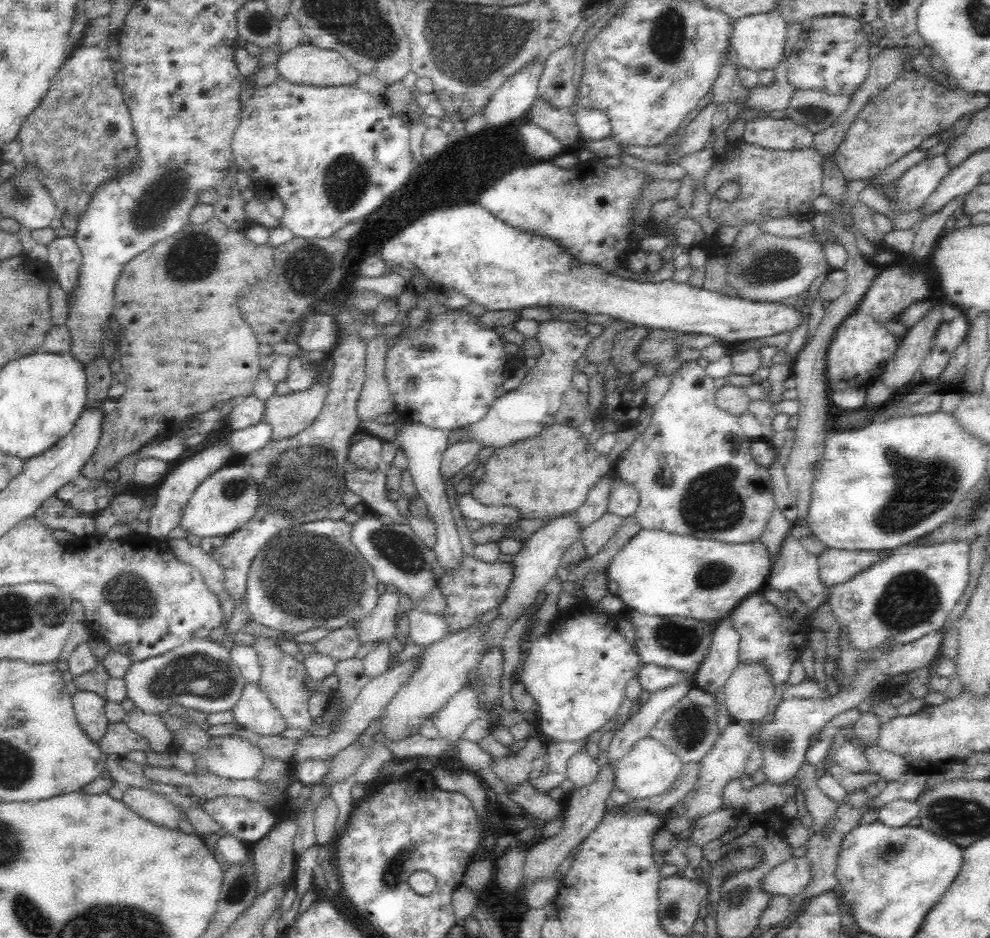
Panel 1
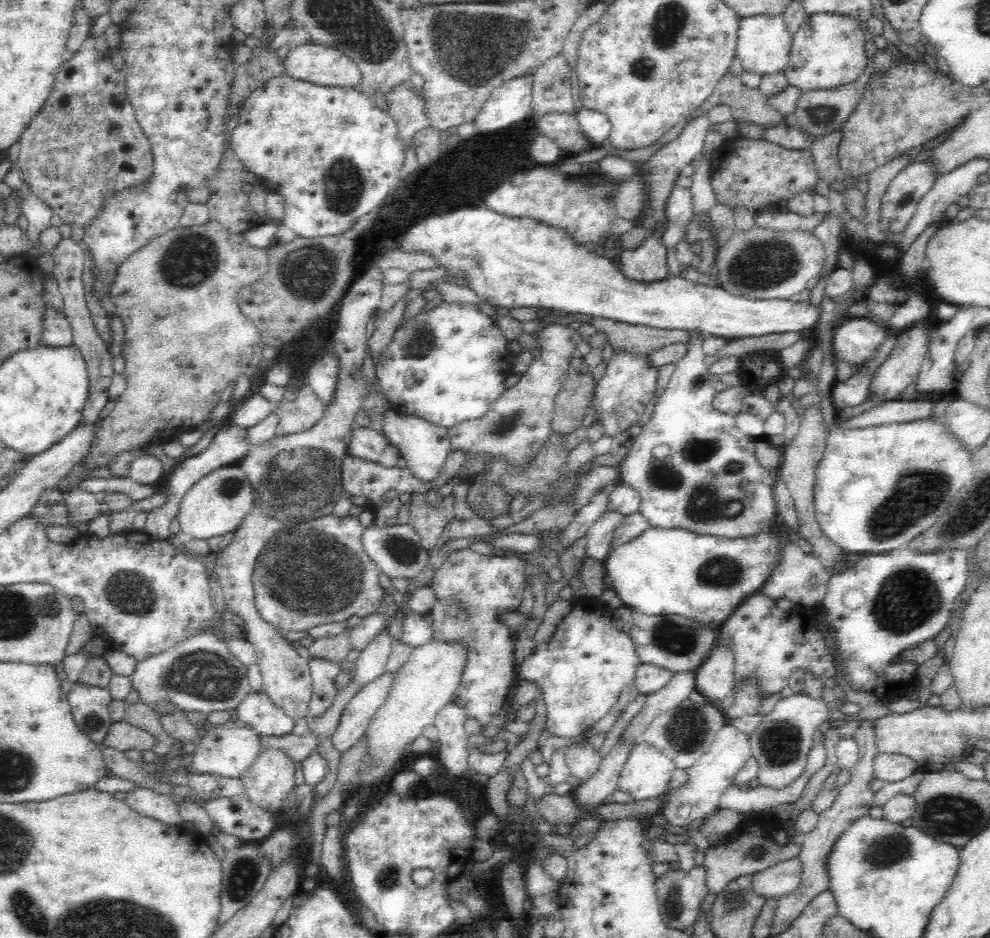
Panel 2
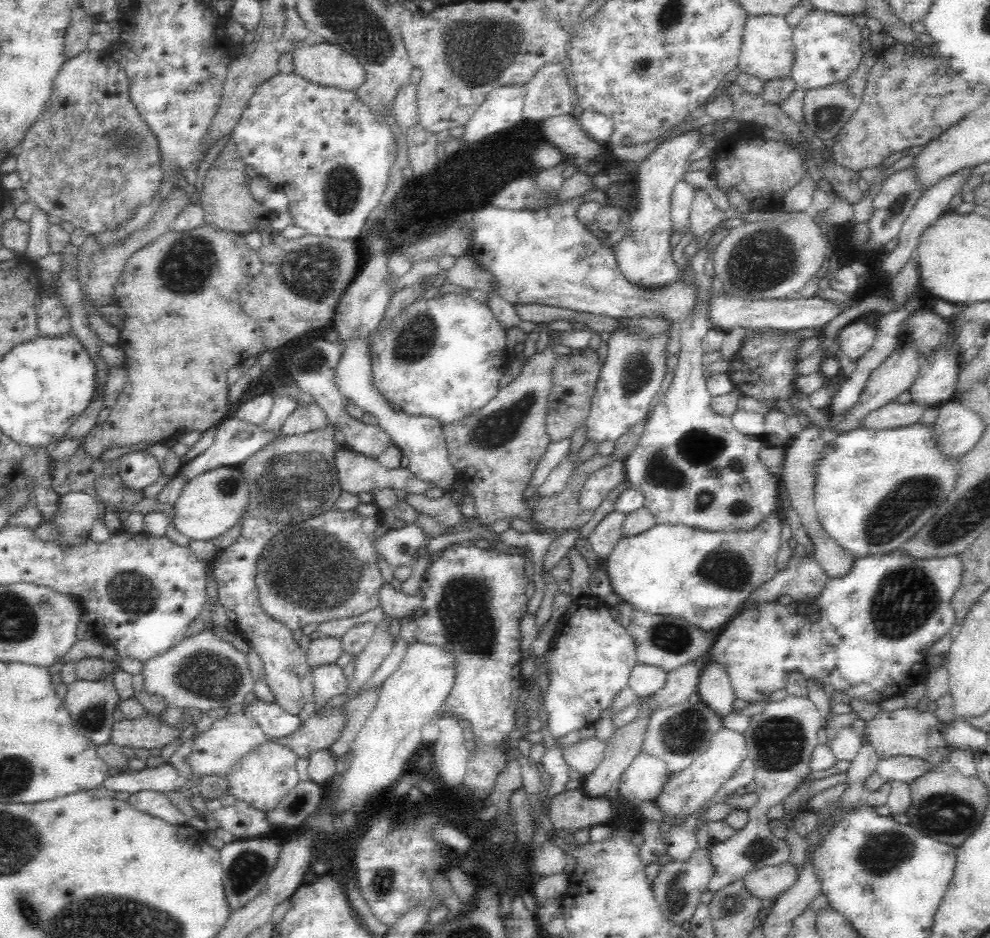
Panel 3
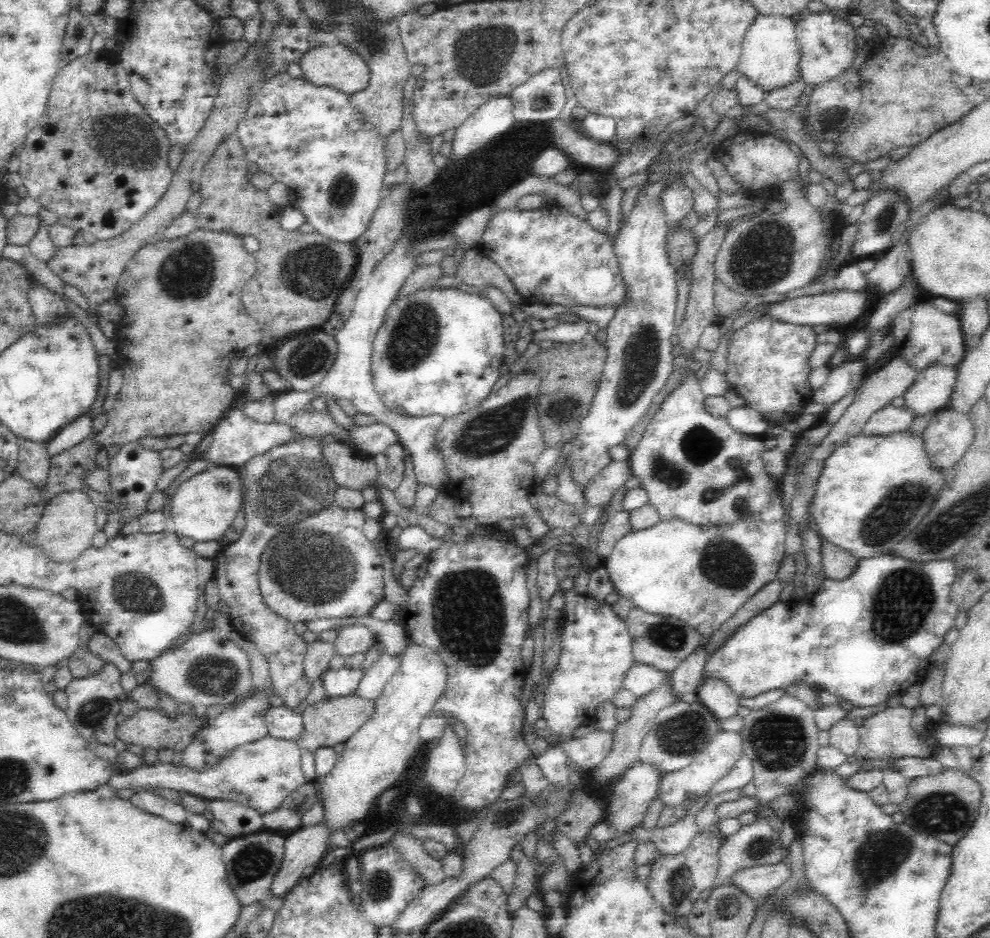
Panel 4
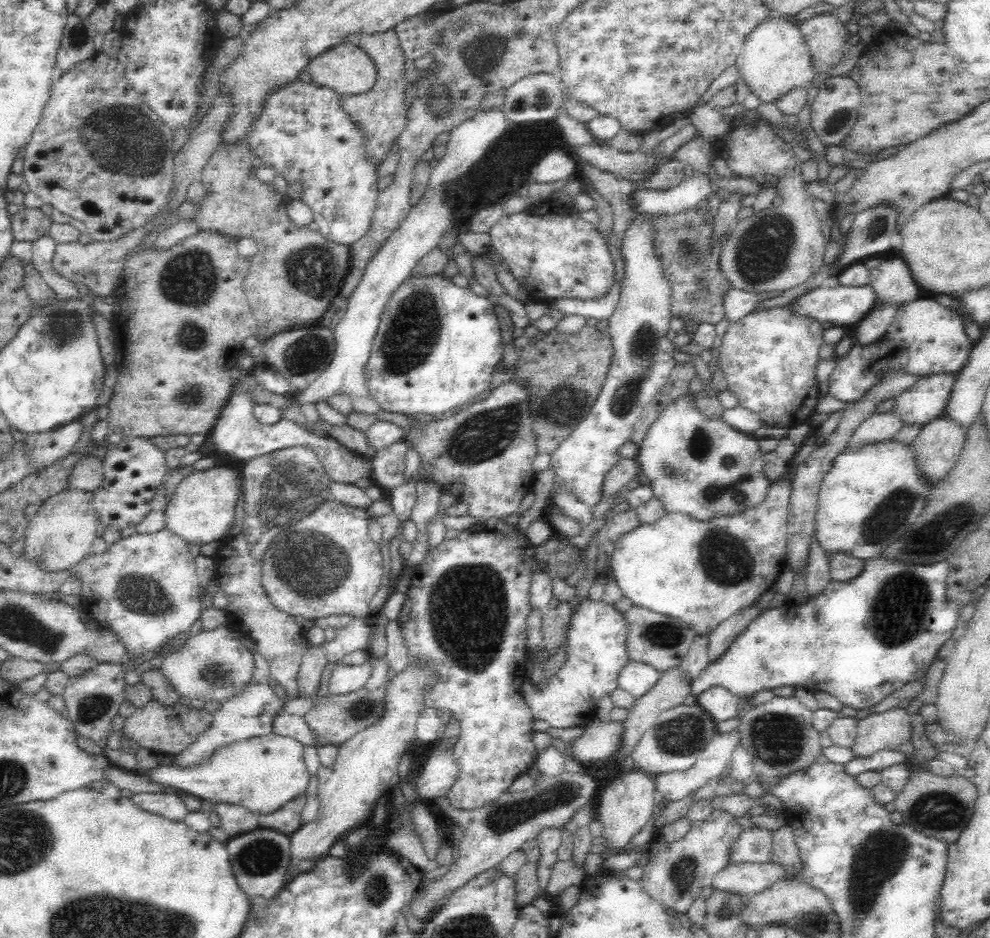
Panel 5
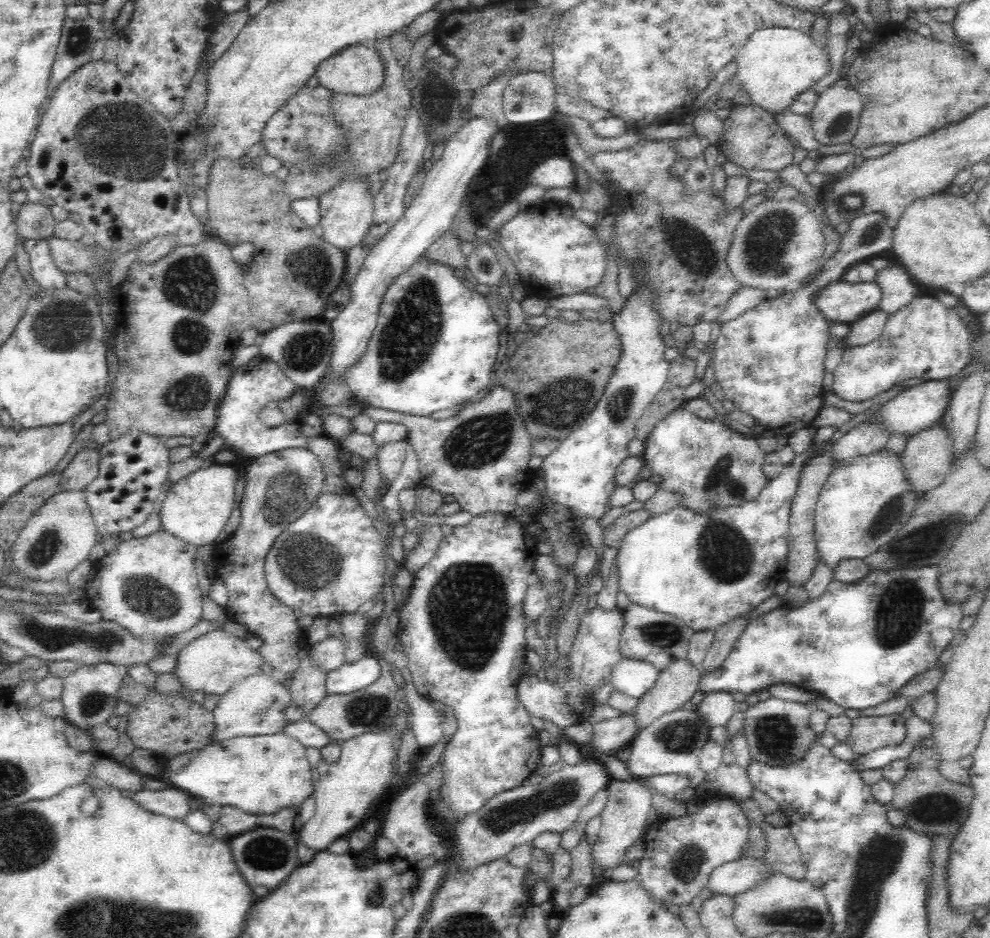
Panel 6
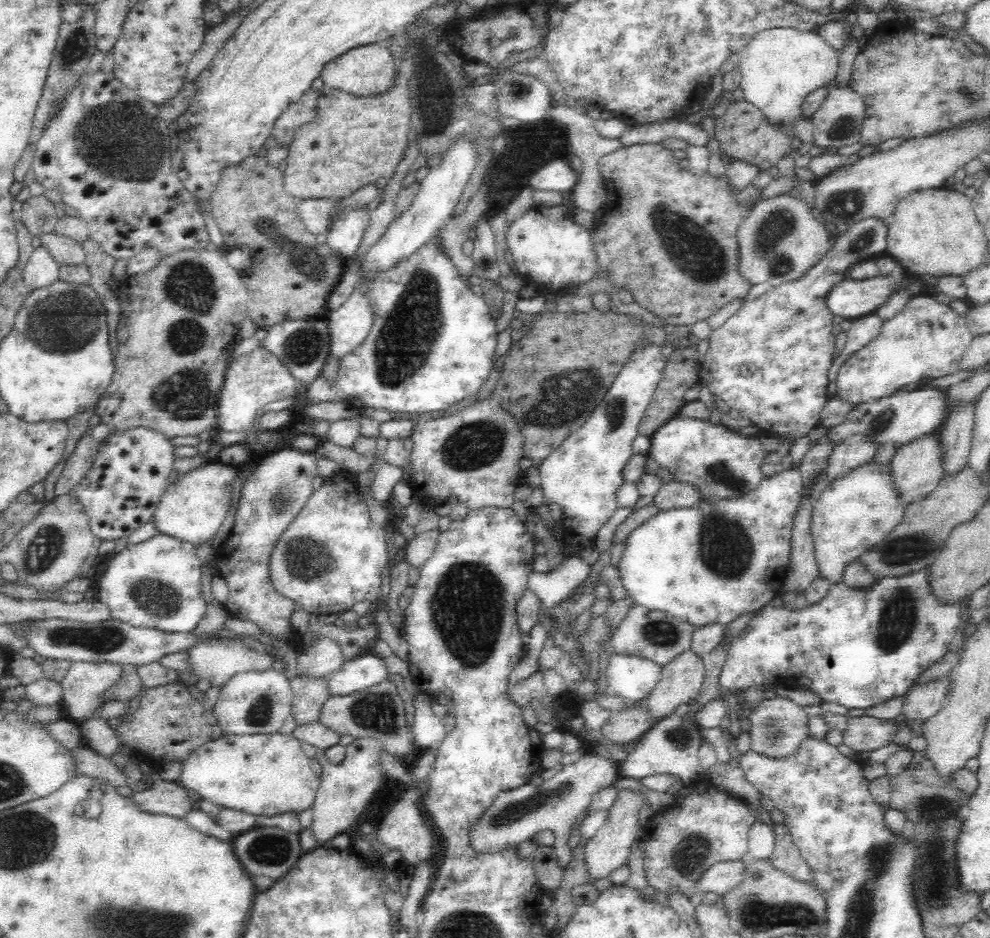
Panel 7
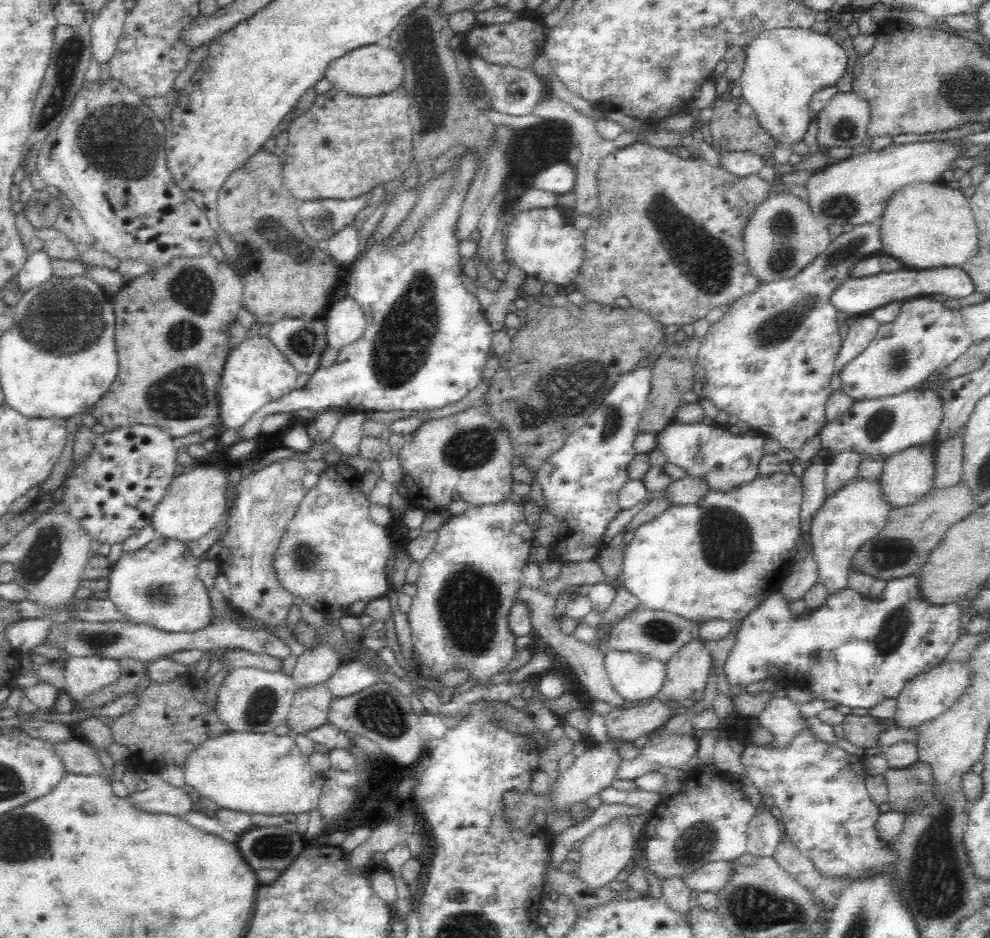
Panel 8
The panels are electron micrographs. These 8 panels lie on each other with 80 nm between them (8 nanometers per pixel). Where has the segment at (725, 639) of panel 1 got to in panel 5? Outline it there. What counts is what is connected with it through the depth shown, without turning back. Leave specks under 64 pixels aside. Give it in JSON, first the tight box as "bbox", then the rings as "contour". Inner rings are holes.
{"bbox":[696,687,740,724],"contour":[[[722,687],[710,688],[696,698],[696,703],[715,724],[734,718],[737,715],[740,701],[740,698]]]}

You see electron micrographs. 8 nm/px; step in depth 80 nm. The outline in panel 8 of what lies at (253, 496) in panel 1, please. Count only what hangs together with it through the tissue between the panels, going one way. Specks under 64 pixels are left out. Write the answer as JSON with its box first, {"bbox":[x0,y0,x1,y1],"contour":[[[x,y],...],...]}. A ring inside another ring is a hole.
{"bbox":[151,464,226,540],"contour":[[[197,464],[172,479],[155,506],[151,525],[158,536],[171,540],[198,540],[210,532],[225,509],[226,476],[217,468]]]}

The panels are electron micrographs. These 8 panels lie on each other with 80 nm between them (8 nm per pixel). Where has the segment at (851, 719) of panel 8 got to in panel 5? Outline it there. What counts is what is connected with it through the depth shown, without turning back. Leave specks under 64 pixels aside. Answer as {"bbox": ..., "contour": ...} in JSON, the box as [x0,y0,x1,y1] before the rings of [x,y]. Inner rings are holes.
{"bbox":[851,707,914,758],"contour":[[[896,707],[857,720],[857,736],[851,750],[862,758],[885,749],[910,756],[914,752],[911,737],[911,715],[906,709]]]}

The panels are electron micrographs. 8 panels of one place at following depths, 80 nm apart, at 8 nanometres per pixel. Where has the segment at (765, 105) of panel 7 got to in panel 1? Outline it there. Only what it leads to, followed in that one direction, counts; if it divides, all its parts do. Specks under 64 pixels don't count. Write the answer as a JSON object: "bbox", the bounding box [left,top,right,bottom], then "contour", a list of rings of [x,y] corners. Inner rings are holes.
{"bbox":[731,11,786,71],"contour":[[[778,11],[743,16],[732,21],[732,27],[731,44],[736,50],[741,67],[764,71],[766,68],[774,68],[780,62],[784,55],[784,42],[786,42],[786,21]]]}

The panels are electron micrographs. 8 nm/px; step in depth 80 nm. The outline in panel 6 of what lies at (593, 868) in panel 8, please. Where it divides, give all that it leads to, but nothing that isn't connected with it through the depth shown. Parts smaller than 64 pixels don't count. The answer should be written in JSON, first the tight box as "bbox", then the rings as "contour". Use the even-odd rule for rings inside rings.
{"bbox":[590,779,653,872],"contour":[[[612,779],[607,791],[608,802],[600,814],[601,827],[596,835],[596,842],[590,847],[591,863],[603,872],[625,863],[628,846],[642,838],[647,827],[648,814],[652,811],[653,798],[653,793],[640,779],[630,782]]]}

